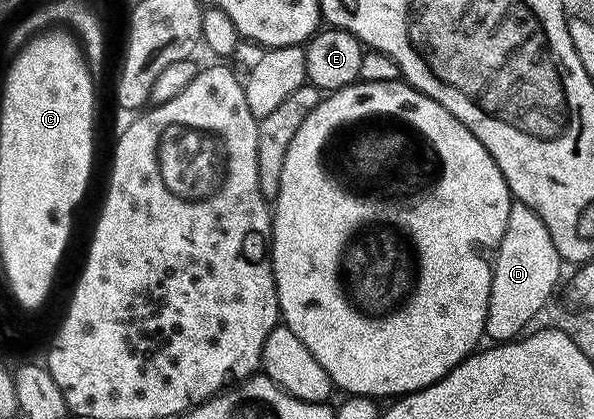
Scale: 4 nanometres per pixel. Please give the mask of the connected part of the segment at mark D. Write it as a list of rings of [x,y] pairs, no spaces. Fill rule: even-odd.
[[[514,201],[509,208],[507,228],[503,232],[503,240],[497,245],[495,257],[492,259],[493,279],[491,280],[491,296],[487,304],[487,320],[485,321],[485,338],[490,343],[500,344],[520,339],[526,333],[529,321],[540,315],[547,302],[554,297],[557,284],[562,281],[560,266],[562,258],[555,248],[555,240],[551,240],[551,232],[547,232],[547,224],[531,208],[522,202]]]

